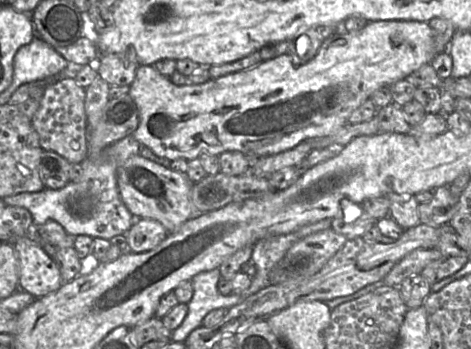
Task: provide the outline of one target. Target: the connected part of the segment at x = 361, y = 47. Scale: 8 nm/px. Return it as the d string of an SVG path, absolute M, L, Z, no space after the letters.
M380 20L368 21L367 25L359 31L334 34L328 37L321 44L317 54L305 63L296 65L291 55L283 54L276 58L262 61L252 68L209 79L202 84L177 86L169 80L169 77L163 76L151 65L140 65L136 70L135 78L129 86L128 92L139 111L139 125L132 135L137 141L151 149L154 154L169 161L179 158L187 161L192 160L198 158L201 153L219 156L226 151L239 151L243 154L254 154L257 156L279 154L296 147L304 140L332 135L348 123L348 118L352 112L365 100L369 99L376 90L381 87L390 87L392 84L406 78L422 65L431 63L436 55L433 31L427 22Z

